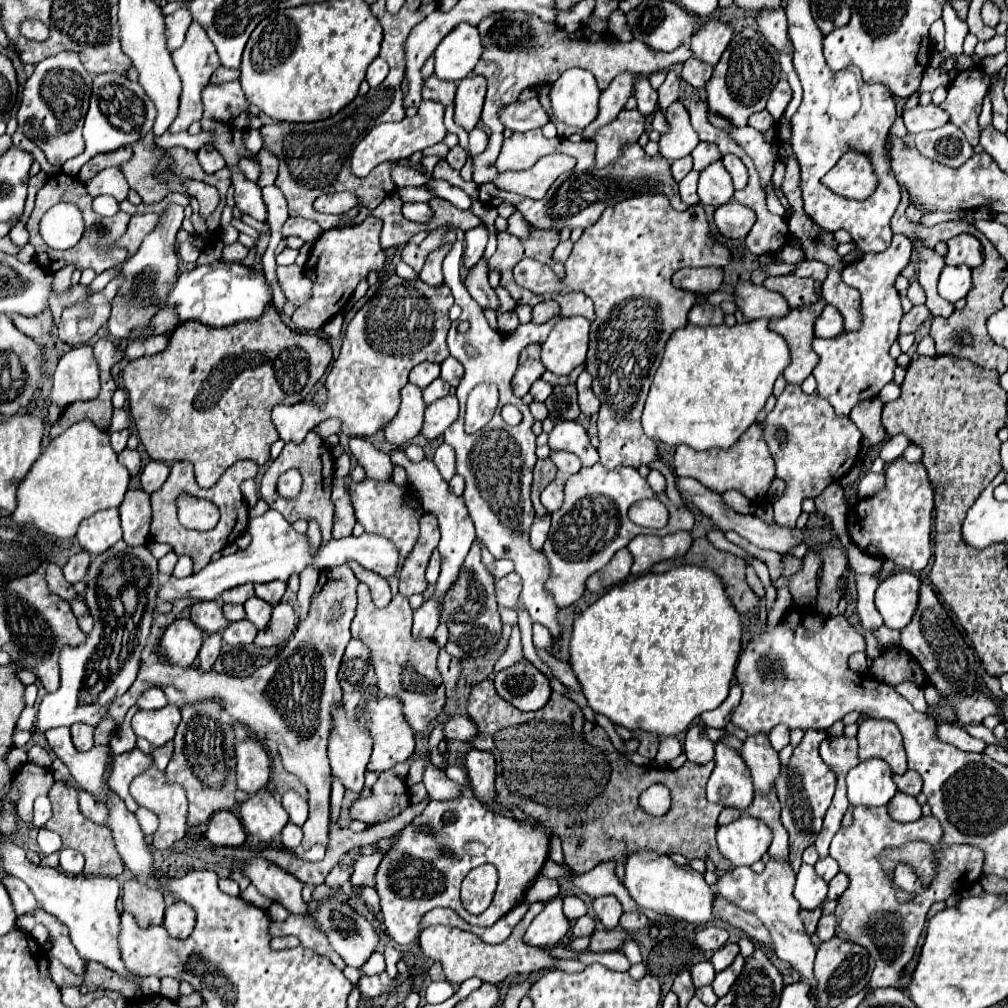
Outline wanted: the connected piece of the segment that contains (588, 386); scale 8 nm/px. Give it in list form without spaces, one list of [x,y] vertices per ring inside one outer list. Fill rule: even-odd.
[[[584,370],[580,376],[578,376],[578,402],[580,402],[580,410],[586,414],[586,416],[592,416],[600,410],[600,398],[594,394],[592,390],[592,376]]]

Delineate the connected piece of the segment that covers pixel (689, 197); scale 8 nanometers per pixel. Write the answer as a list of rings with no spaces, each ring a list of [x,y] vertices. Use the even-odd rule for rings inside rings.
[[[692,170],[682,182],[680,182],[680,198],[684,204],[692,206],[698,204],[698,194],[696,194],[696,186],[698,186],[698,172]]]

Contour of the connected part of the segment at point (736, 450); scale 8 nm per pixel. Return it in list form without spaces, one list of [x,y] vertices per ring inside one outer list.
[[[752,424],[738,438],[738,442],[728,450],[710,448],[704,452],[696,452],[690,446],[680,444],[674,454],[674,469],[678,476],[695,478],[707,488],[720,494],[736,488],[756,504],[762,504],[766,500],[770,480],[774,478],[774,462],[772,462],[772,456],[768,454],[766,442],[760,438],[758,424]]]

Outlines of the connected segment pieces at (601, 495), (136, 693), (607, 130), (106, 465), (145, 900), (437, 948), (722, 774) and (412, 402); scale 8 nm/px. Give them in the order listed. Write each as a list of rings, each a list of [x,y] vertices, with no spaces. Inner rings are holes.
[[[600,464],[582,468],[578,474],[568,478],[566,488],[564,488],[564,504],[560,510],[552,512],[550,518],[552,518],[552,528],[548,534],[548,542],[544,544],[544,552],[548,556],[552,572],[548,576],[546,590],[554,594],[558,608],[572,606],[584,594],[588,576],[602,570],[620,548],[626,548],[626,544],[634,536],[638,534],[666,536],[678,530],[690,532],[694,526],[692,512],[688,508],[676,508],[664,498],[664,494],[662,496],[654,494],[648,482],[638,474],[636,468],[622,466],[608,472]],[[644,498],[660,498],[666,504],[670,518],[664,528],[652,530],[652,528],[642,528],[630,522],[628,508],[634,502],[644,500]]]
[[[348,566],[324,568],[316,592],[312,594],[312,604],[308,618],[302,620],[286,642],[286,648],[272,658],[266,666],[260,666],[248,678],[234,678],[228,674],[218,674],[214,670],[200,674],[196,668],[178,668],[172,664],[150,664],[140,662],[138,678],[134,680],[128,694],[118,698],[118,706],[110,706],[106,718],[114,720],[116,726],[124,722],[124,716],[132,704],[152,686],[164,690],[170,704],[182,706],[206,698],[220,698],[226,712],[246,724],[256,736],[266,736],[266,740],[276,742],[282,764],[288,772],[300,778],[308,788],[310,816],[304,830],[301,846],[308,850],[314,844],[328,844],[330,838],[330,762],[326,754],[328,730],[330,730],[330,708],[340,702],[342,690],[338,684],[338,666],[346,644],[350,642],[350,622],[356,610],[356,586],[358,580]],[[334,606],[342,608],[340,618],[328,620]]]
[[[622,110],[614,122],[606,124],[602,130],[596,132],[596,166],[604,168],[614,162],[624,146],[638,142],[644,132],[644,116],[638,110]]]
[[[76,422],[76,426],[70,426],[48,444],[20,484],[18,508],[12,520],[20,526],[34,522],[40,532],[56,538],[72,538],[84,518],[104,508],[118,508],[124,502],[126,490],[128,470],[118,462],[110,446],[110,436],[94,422]]]
[[[126,880],[122,886],[122,900],[124,900],[124,910],[134,914],[140,926],[162,924],[164,896],[160,894],[160,890],[152,890],[138,880]]]
[[[534,902],[530,904],[526,916],[516,924],[516,928],[512,930],[512,934],[508,936],[508,940],[504,940],[502,944],[490,946],[490,944],[480,944],[480,938],[472,932],[460,930],[460,928],[452,928],[452,926],[430,926],[420,934],[420,948],[424,952],[424,956],[438,960],[442,964],[442,970],[446,974],[446,980],[450,982],[458,982],[462,984],[464,980],[476,976],[482,982],[502,982],[506,976],[514,976],[514,974],[532,974],[538,970],[548,970],[548,968],[556,968],[562,972],[580,972],[586,968],[584,962],[580,960],[564,960],[564,966],[556,966],[554,958],[548,956],[544,950],[540,948],[532,948],[528,944],[524,944],[522,936],[526,932],[526,928],[530,926],[532,918],[536,914],[540,914],[544,908],[542,902]]]
[[[720,742],[716,744],[714,762],[716,766],[706,786],[708,802],[718,802],[722,806],[738,808],[744,812],[754,798],[748,766],[736,750],[726,748]]]
[[[406,384],[402,388],[402,404],[394,420],[384,428],[384,436],[390,444],[402,446],[408,444],[420,430],[424,422],[426,402],[422,398],[422,390],[414,384]]]

